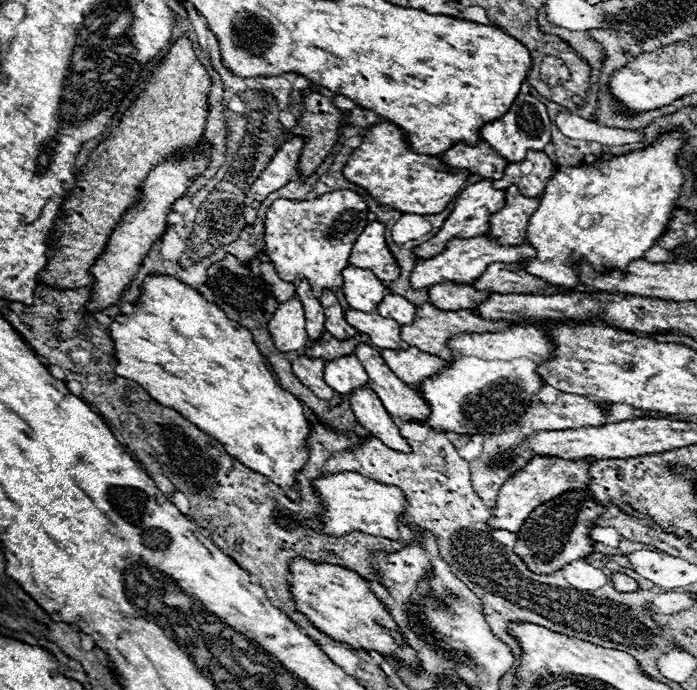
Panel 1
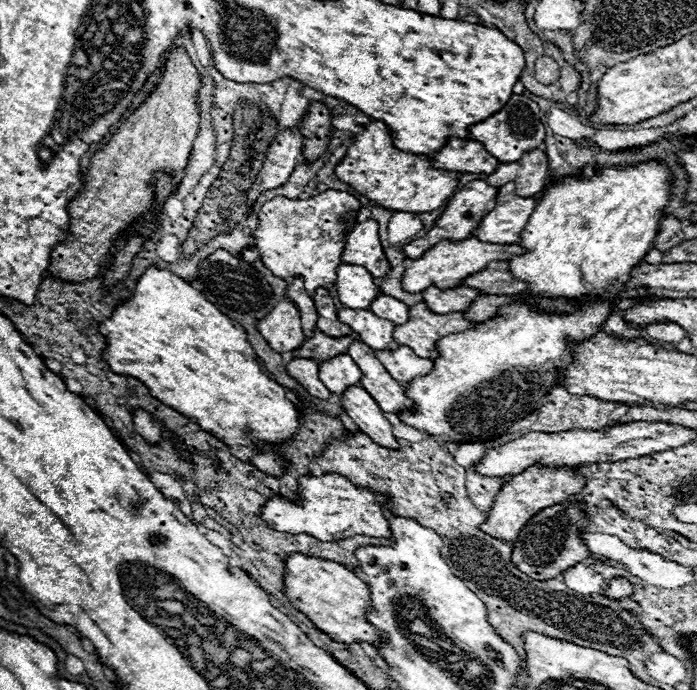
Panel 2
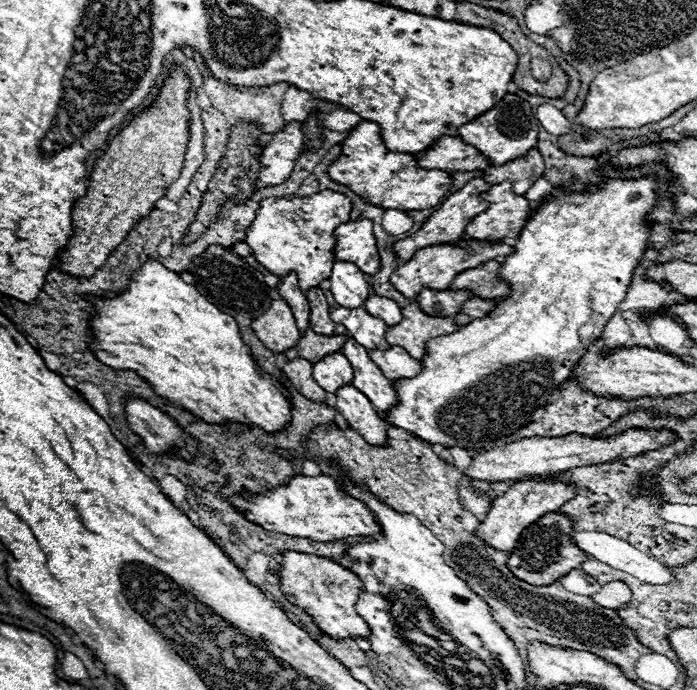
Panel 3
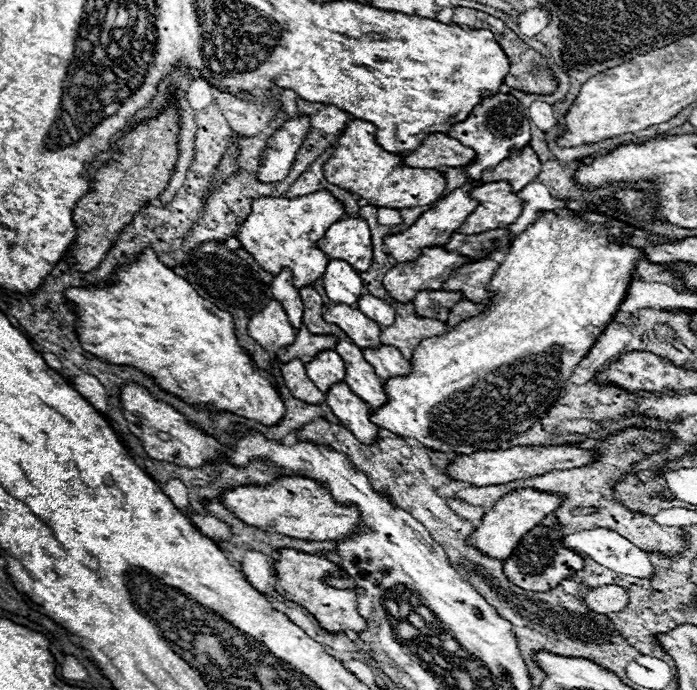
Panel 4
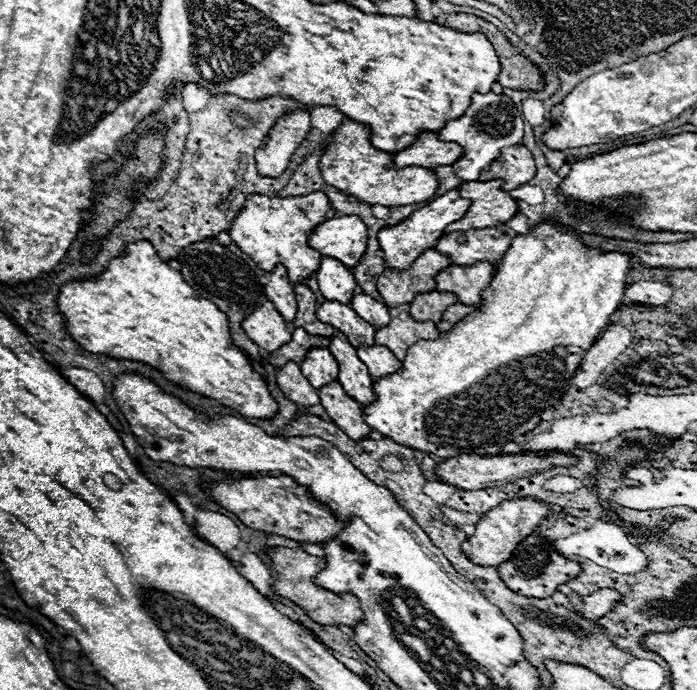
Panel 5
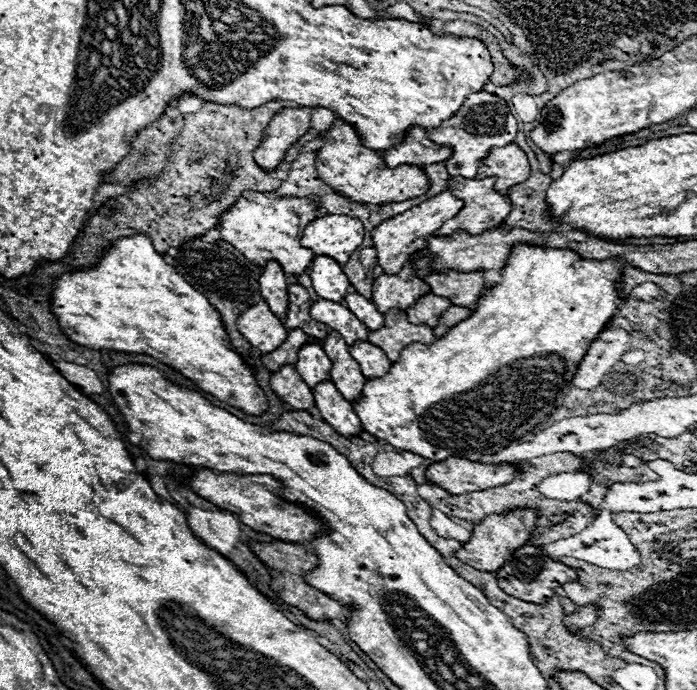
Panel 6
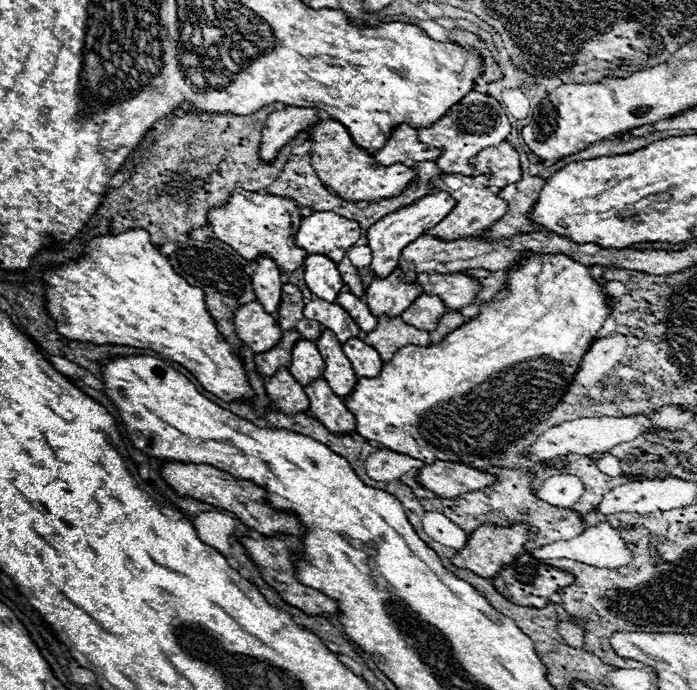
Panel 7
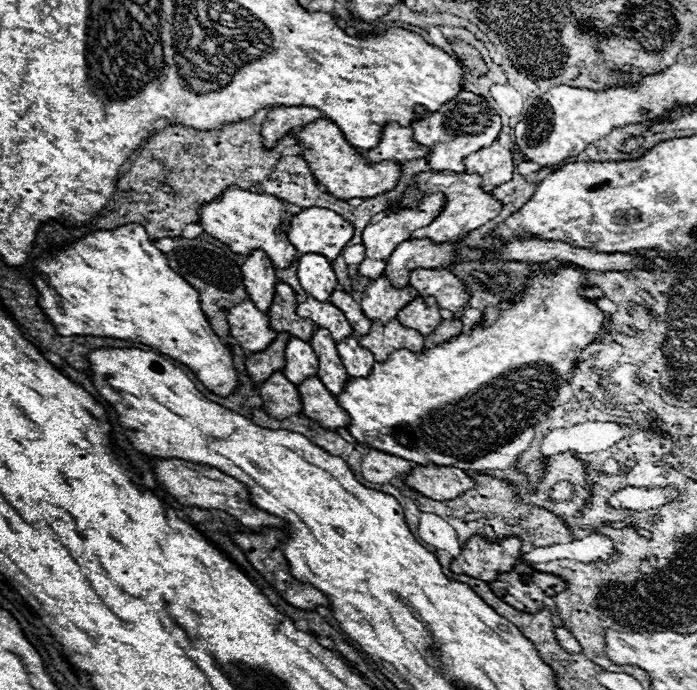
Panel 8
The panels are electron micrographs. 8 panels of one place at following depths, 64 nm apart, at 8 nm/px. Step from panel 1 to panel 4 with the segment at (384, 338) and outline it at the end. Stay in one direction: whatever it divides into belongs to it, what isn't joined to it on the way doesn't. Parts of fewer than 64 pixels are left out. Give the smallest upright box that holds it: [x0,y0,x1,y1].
[322,304,380,348]

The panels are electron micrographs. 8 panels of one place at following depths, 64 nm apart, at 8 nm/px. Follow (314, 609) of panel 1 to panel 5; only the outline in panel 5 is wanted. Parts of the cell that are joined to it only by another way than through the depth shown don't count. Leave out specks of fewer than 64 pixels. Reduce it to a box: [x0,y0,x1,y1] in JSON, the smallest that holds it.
[266,546,362,626]

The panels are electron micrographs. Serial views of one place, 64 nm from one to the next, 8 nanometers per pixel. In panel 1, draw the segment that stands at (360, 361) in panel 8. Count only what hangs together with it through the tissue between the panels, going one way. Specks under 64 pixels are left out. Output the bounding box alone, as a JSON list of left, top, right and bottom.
[380,346,446,386]

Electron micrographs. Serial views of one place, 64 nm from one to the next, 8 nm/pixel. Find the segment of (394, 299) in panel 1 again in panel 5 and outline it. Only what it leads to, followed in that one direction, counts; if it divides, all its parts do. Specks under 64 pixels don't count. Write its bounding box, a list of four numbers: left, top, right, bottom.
[348,294,390,328]

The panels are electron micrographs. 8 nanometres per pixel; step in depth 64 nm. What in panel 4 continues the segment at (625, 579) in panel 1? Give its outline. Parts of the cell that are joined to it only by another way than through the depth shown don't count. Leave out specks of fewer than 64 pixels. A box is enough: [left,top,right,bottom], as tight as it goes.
[584,586,628,614]

